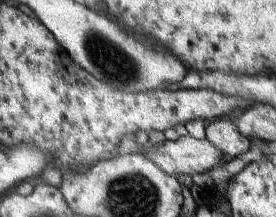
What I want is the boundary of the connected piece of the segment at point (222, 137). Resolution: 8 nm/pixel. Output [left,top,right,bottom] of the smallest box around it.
[205,118,252,166]

